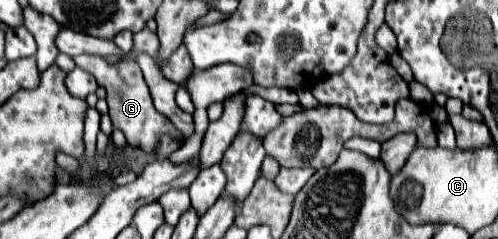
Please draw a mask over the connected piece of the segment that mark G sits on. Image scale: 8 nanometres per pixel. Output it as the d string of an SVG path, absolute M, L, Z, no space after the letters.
M78 55L78 57L74 57L74 63L78 67L82 67L84 71L92 73L96 77L98 85L106 87L106 91L108 91L106 101L108 101L108 107L110 107L112 125L118 127L126 135L126 141L132 147L152 149L152 145L156 145L156 137L160 137L160 133L176 133L176 127L162 113L156 111L156 107L152 103L152 97L150 97L150 91L148 91L148 85L142 77L142 71L132 57L124 59L122 63L108 65L98 55Z

